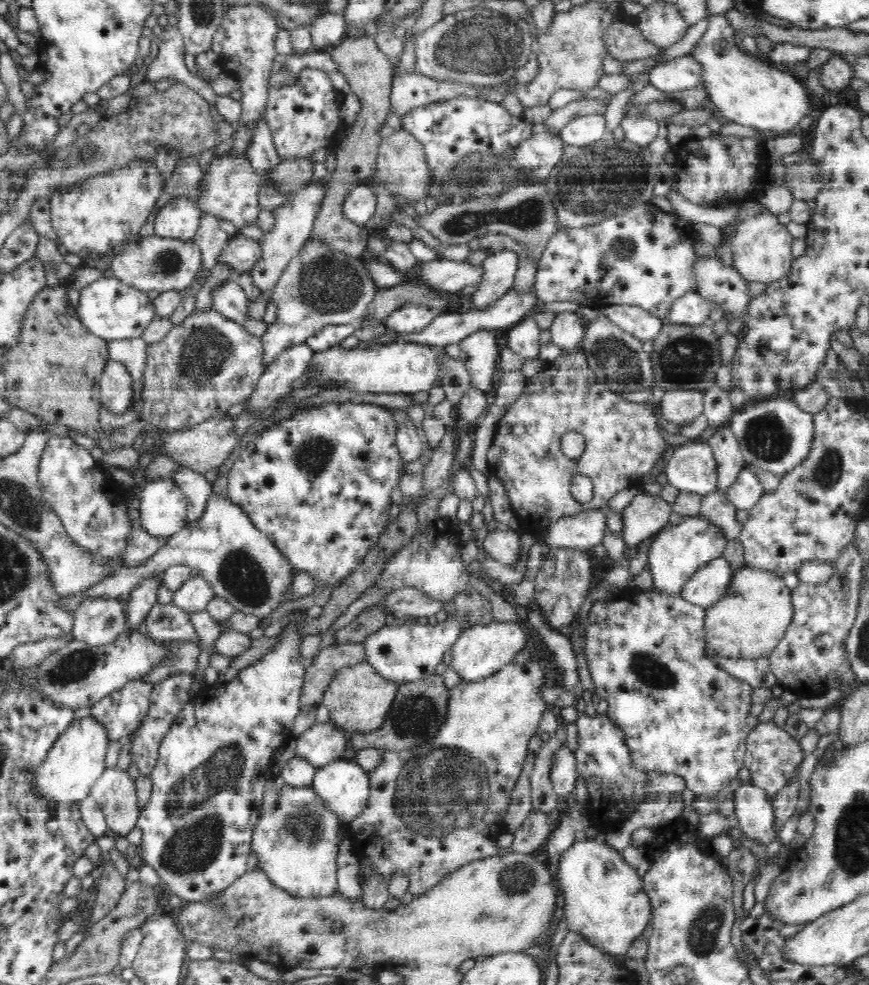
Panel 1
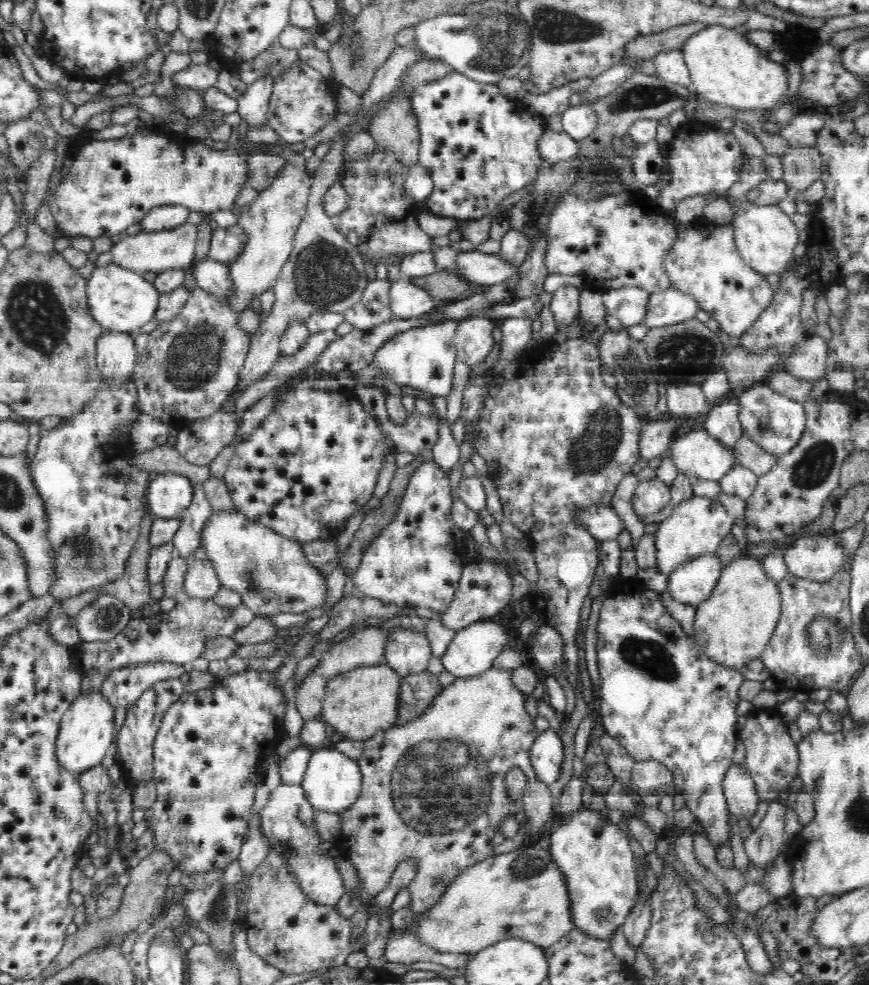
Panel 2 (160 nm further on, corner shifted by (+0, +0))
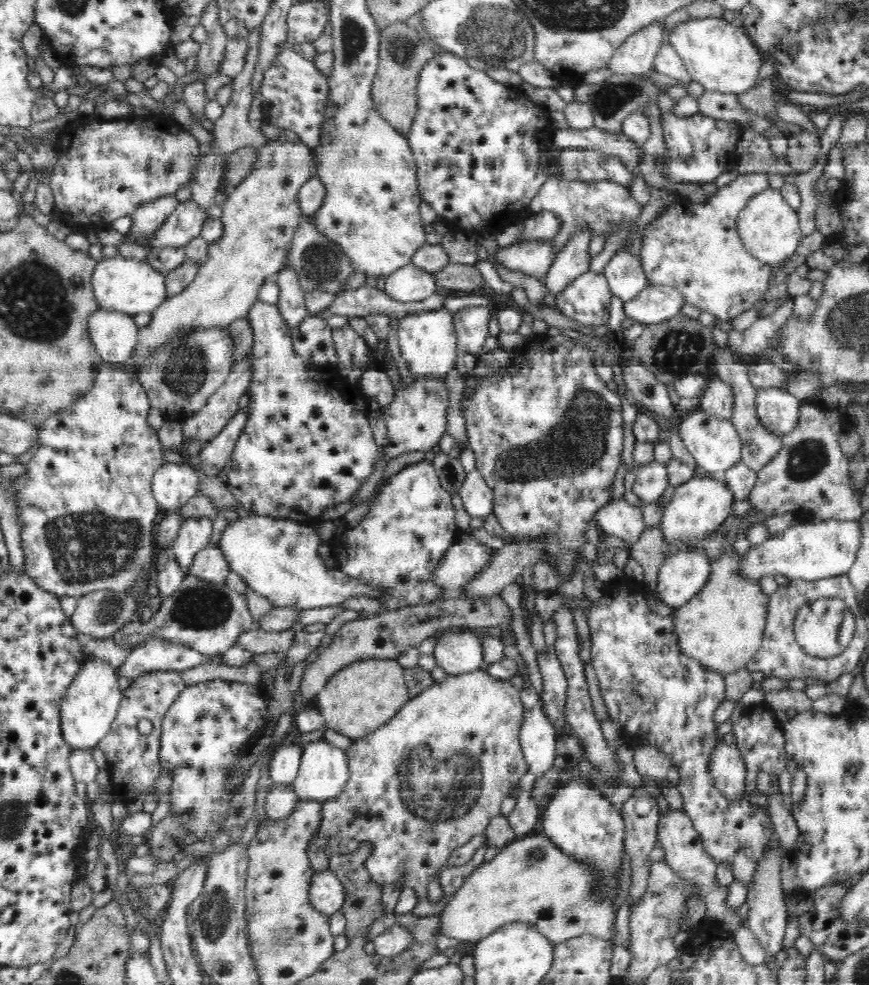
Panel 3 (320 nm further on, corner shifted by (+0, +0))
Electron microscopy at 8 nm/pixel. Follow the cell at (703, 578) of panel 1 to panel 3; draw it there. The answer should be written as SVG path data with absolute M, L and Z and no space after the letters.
M685 550L669 554L659 570L655 592L659 592L662 602L670 607L679 608L685 605L704 588L709 579L713 562L714 558L702 550Z

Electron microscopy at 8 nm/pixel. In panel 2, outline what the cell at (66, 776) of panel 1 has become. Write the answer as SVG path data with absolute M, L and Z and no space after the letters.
M100 690L90 695L80 694L62 717L55 744L54 757L64 774L79 780L82 774L92 770L95 766L100 766L112 744L113 726L114 709L110 707L106 699L102 699Z

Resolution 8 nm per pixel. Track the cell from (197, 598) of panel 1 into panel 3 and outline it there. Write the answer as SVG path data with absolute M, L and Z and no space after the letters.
M211 544L196 553L187 571L188 575L207 585L222 584L229 575L228 565L226 565L220 549Z

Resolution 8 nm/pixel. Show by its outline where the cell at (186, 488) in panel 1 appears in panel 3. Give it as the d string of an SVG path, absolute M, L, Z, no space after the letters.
M212 518L186 519L181 522L176 540L171 546L172 557L188 569L196 553L204 550L212 538Z

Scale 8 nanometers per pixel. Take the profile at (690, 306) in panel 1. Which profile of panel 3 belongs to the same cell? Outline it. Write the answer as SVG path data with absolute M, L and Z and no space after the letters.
M648 285L637 299L625 306L625 314L643 325L657 325L677 317L686 302L686 297L677 288Z

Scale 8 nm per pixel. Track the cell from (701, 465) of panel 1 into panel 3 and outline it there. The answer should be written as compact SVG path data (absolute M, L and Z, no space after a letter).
M698 408L693 413L679 418L678 440L686 447L686 452L694 462L713 476L721 476L726 470L741 462L742 443L731 422L715 420Z

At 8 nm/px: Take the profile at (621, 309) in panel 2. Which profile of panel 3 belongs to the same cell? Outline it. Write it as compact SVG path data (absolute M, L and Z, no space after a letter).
M616 253L603 271L610 294L626 306L648 286L644 269L628 253Z

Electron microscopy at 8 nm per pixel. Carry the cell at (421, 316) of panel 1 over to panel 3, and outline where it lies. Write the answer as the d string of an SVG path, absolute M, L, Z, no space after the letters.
M408 265L386 276L385 293L400 303L424 302L437 293L430 273Z

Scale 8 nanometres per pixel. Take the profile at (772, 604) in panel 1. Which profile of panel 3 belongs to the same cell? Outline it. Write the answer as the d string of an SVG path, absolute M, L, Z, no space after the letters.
M734 549L722 552L712 563L704 588L672 614L676 617L682 654L726 675L744 669L754 660L762 646L770 614L768 605L771 596L762 592L758 579L745 576L742 563L742 556Z

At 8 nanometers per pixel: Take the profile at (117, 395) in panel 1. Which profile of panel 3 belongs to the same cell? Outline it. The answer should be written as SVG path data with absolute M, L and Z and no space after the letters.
M102 309L89 320L90 339L104 364L130 365L140 344L139 329L134 319Z

